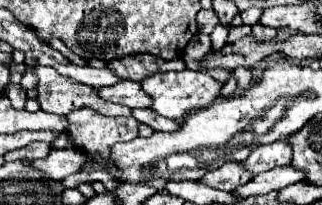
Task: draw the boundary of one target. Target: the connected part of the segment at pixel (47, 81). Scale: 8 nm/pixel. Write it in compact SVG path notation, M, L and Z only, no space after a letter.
M36 66L34 74L38 78L38 100L44 112L54 114L70 114L76 108L92 108L104 116L130 116L132 110L128 106L106 102L98 96L98 92L86 84L80 84L72 78L58 74L52 68Z

